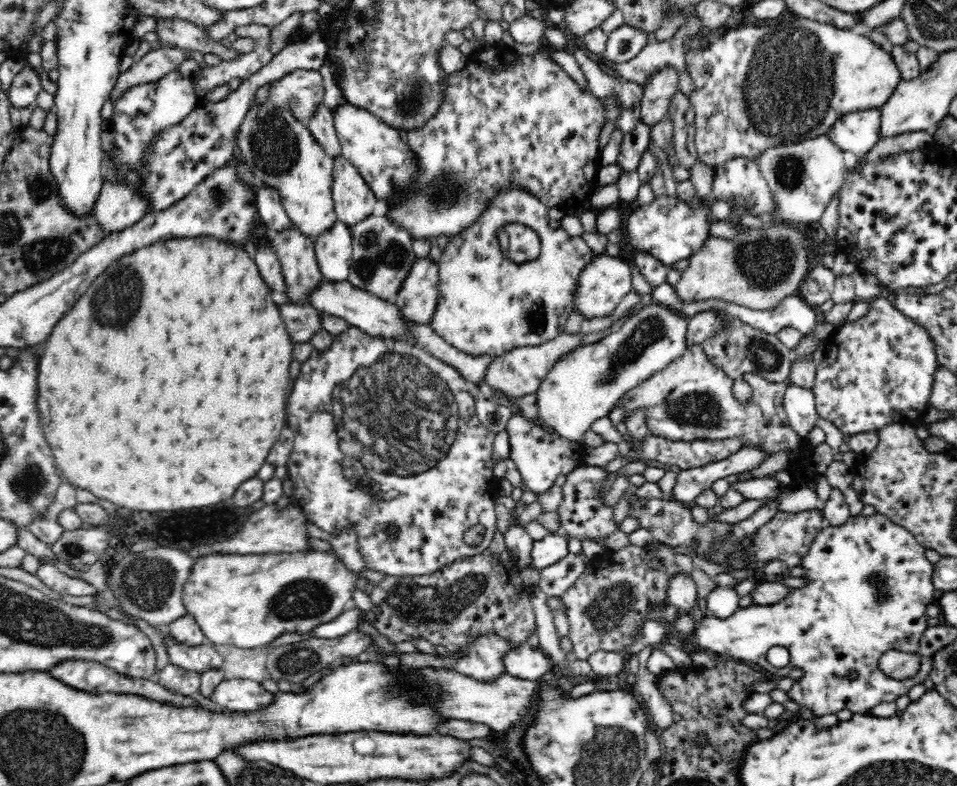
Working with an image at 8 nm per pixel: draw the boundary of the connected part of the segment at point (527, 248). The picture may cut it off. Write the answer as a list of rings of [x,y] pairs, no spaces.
[[[505,222],[496,230],[496,240],[503,257],[514,264],[534,260],[541,251],[538,232],[526,224]]]

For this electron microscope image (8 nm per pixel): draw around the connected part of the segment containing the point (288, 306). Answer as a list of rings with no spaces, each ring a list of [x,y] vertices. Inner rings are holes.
[[[281,303],[278,304],[278,312],[293,343],[306,343],[314,332],[322,330],[322,312],[308,304]]]

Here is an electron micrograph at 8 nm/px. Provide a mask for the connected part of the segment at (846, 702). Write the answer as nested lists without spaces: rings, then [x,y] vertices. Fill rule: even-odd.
[[[862,513],[857,514],[856,516],[850,515],[848,520],[846,520],[844,524],[840,524],[840,526],[826,524],[824,530],[818,532],[818,536],[814,538],[813,544],[810,544],[806,556],[804,556],[802,562],[800,562],[800,568],[804,571],[804,575],[801,578],[804,578],[806,584],[800,586],[800,588],[790,588],[788,594],[786,594],[780,602],[776,602],[776,604],[767,606],[750,605],[746,608],[739,608],[734,614],[723,619],[710,615],[702,615],[701,619],[698,620],[697,627],[690,635],[692,641],[690,650],[694,651],[701,649],[710,652],[710,654],[713,653],[714,655],[727,654],[728,656],[738,659],[740,662],[751,664],[753,667],[766,672],[773,678],[790,678],[793,669],[802,669],[802,676],[800,676],[798,680],[792,680],[791,687],[785,691],[785,694],[789,700],[793,700],[796,704],[808,708],[815,717],[826,716],[826,714],[836,714],[837,712],[840,712],[840,710],[844,710],[844,708],[846,708],[846,710],[851,710],[853,714],[871,714],[872,708],[878,706],[878,704],[882,704],[882,702],[896,702],[900,696],[907,696],[908,692],[910,692],[914,686],[922,684],[924,680],[930,677],[933,670],[933,662],[930,657],[923,657],[919,675],[908,680],[890,679],[888,676],[884,675],[879,668],[881,655],[887,650],[919,652],[922,634],[924,634],[929,627],[929,616],[926,613],[927,608],[930,605],[937,604],[940,594],[934,587],[932,581],[934,565],[926,558],[925,548],[916,541],[916,538],[906,530],[906,528],[896,525],[892,520],[889,520],[888,517],[880,513],[868,516],[862,515]],[[772,646],[785,646],[789,650],[791,658],[790,663],[787,666],[784,666],[784,668],[774,668],[774,666],[771,666],[767,662],[766,652],[768,652]]]

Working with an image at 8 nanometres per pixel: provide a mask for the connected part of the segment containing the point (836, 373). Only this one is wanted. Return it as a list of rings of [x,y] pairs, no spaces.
[[[883,295],[866,302],[866,314],[855,322],[842,325],[823,347],[824,360],[817,364],[812,390],[819,417],[834,423],[845,438],[857,432],[878,431],[889,424],[918,427],[930,407],[929,398],[940,366],[934,337],[914,318],[900,312],[891,296]]]

